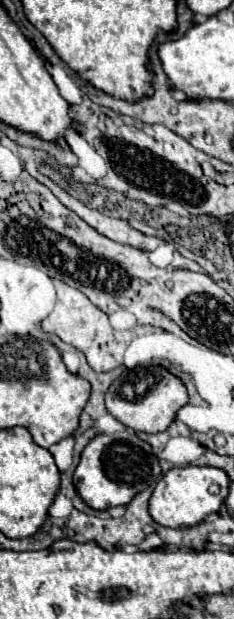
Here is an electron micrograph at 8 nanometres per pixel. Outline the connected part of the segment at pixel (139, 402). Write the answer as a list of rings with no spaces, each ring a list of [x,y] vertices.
[[[162,366],[134,368],[122,374],[106,392],[108,414],[112,414],[126,428],[132,428],[134,432],[146,432],[146,434],[164,432],[170,426],[170,422],[176,418],[176,412],[186,402],[188,402],[188,394],[184,384]]]

